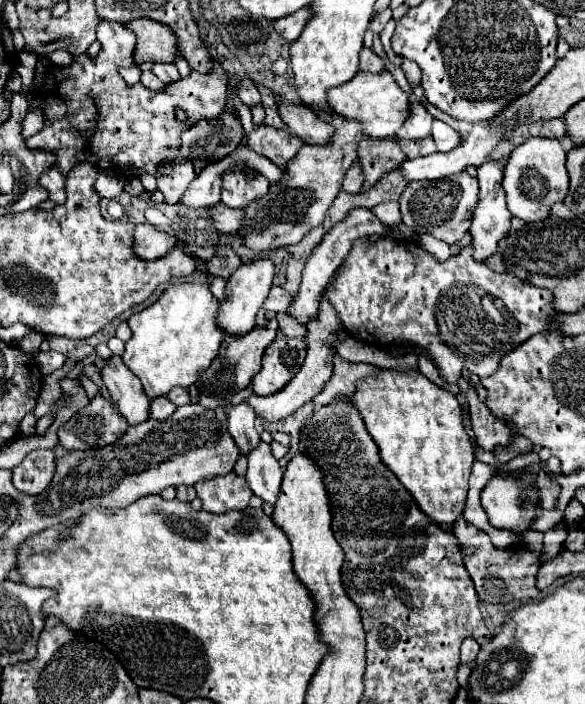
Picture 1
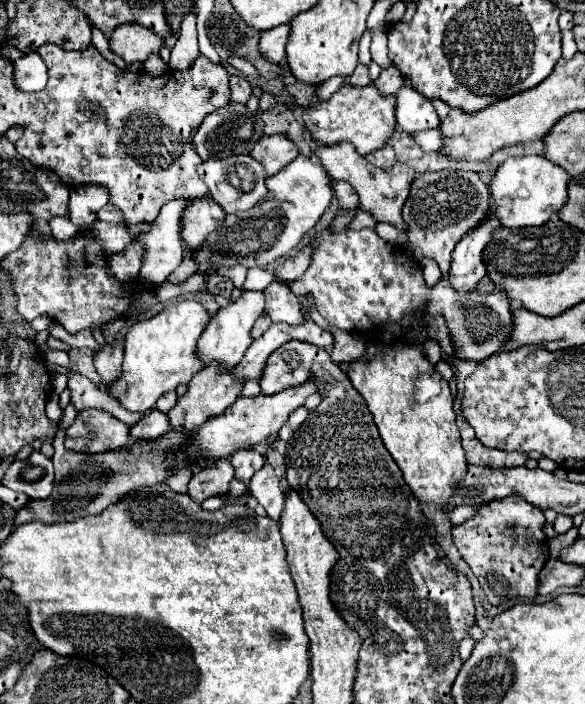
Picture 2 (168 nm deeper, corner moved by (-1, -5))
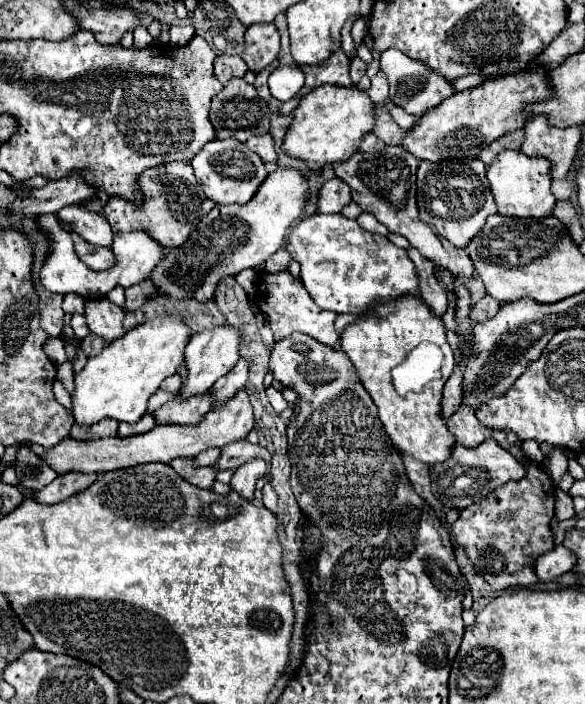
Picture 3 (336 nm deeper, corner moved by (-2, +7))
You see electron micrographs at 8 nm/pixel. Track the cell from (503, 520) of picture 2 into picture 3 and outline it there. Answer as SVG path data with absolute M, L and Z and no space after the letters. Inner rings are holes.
M460 404L460 408L446 420L446 424L450 432L454 432L456 442L462 442L465 447L475 447L482 444L486 438L494 438L502 448L512 452L526 466L528 474L524 480L508 482L496 488L494 492L490 492L490 496L482 498L478 504L464 508L460 512L460 518L452 524L452 534L456 542L466 550L476 572L492 586L492 590L506 590L512 586L536 584L538 578L534 574L534 562L538 556L554 548L550 520L554 518L556 490L552 486L550 476L540 468L540 464L530 462L520 452L520 440L514 434L484 428L476 420L474 410L470 406Z

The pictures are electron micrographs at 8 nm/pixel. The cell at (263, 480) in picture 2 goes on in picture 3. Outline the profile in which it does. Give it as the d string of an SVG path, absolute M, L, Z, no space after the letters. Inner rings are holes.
M270 480L266 482L262 494L264 494L264 506L266 506L268 510L276 512L276 506L278 506L278 494L276 494L276 490L274 490L274 486L272 486Z

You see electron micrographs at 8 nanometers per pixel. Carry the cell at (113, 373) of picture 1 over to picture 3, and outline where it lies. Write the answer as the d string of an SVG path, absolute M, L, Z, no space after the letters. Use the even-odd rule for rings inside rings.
M108 298L102 300L88 300L86 302L86 322L92 334L100 336L106 346L110 346L114 340L124 336L124 310L116 304L112 304Z

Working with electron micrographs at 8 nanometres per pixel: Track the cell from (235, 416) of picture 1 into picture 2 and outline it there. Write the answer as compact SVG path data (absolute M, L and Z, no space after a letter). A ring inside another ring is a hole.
M245 448L245 450L237 450L237 452L231 456L231 464L233 464L233 468L235 468L235 478L241 480L245 486L249 486L253 474L263 468L265 460L263 460L263 456L261 456L259 452L255 452L255 450L251 450L251 448L249 448L249 450Z

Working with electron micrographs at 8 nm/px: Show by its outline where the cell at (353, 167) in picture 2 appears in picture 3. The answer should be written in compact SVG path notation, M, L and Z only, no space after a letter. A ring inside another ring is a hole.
M386 146L384 148L384 162L380 154L364 154L356 152L350 160L334 164L334 172L352 188L352 200L362 206L364 212L376 216L378 222L388 226L390 232L398 232L408 238L408 242L420 250L420 254L432 260L436 266L450 270L454 276L470 278L474 274L474 266L470 256L464 250L446 250L434 230L418 218L416 208L416 170L418 158L406 152L402 146ZM456 252L456 256L452 256Z

